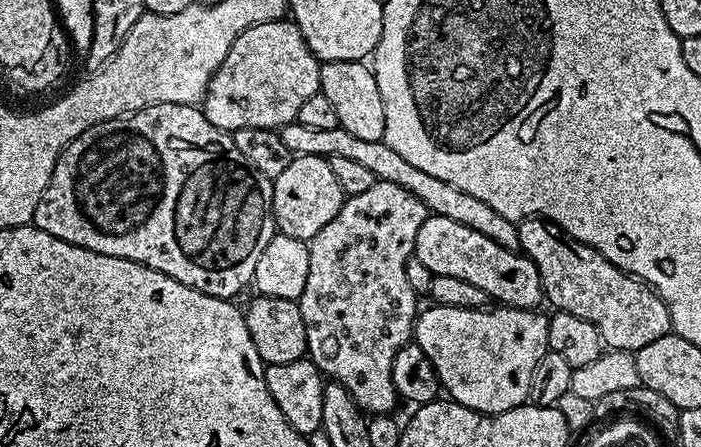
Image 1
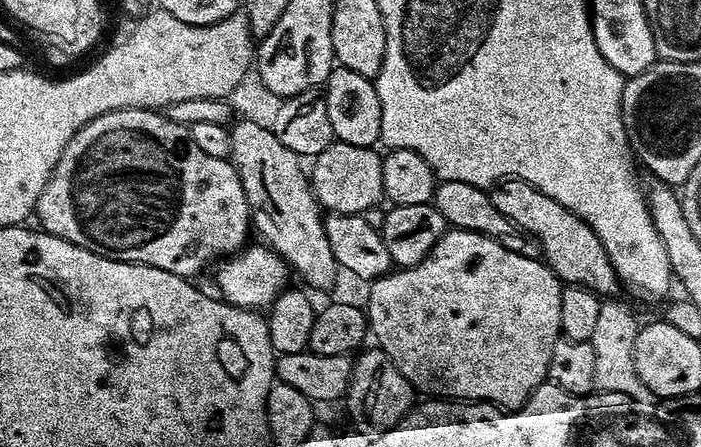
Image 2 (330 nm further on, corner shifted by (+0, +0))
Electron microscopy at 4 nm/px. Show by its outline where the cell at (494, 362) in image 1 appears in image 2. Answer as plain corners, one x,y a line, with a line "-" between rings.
456,226
445,231
442,239
433,246
428,257
422,262
418,262
412,268
400,268
389,272
386,276
380,276
377,280
371,281
367,288
366,315
371,335
374,340
376,336
375,343
380,351
388,355
394,367
412,383
417,393
429,392
430,395
436,396
432,398
451,398
456,402
487,402
504,410
515,410
545,383
552,347
556,345
561,335
562,281
548,269
543,259
511,252
493,237
483,236
477,232
467,232

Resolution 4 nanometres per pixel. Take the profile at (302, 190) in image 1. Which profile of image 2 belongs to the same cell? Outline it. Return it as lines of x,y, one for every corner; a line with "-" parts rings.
333,142
322,154
318,154
311,161
310,187
312,195
316,198
316,203
328,214
339,214
341,216
355,216
367,213
367,208
372,208
376,203
384,200
382,190
382,156
375,147
363,148
362,146
350,146

